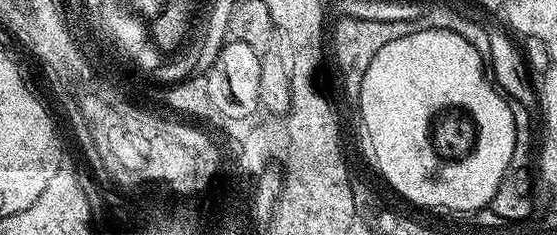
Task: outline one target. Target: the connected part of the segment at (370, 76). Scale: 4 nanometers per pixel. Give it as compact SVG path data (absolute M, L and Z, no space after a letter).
M410 29L410 33L398 33L398 37L390 37L370 57L370 61L364 65L364 72L360 81L360 115L364 118L364 127L368 130L366 142L374 145L374 157L380 163L383 171L388 171L389 177L404 187L407 195L421 194L422 197L431 199L441 199L443 203L449 205L467 205L470 209L484 209L489 206L510 165L515 153L515 123L514 117L511 116L511 102L494 86L493 80L486 74L486 59L479 55L478 49L466 41L465 37L460 37L458 33L450 31L438 31L432 29Z

